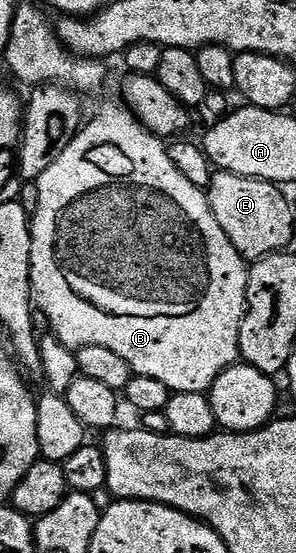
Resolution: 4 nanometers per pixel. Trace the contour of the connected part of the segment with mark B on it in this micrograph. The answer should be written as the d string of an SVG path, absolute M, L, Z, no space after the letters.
M125 105L106 106L94 119L87 121L85 125L78 131L78 135L68 144L68 148L64 148L64 152L60 152L60 156L56 156L56 160L48 167L48 172L44 172L36 180L38 186L38 207L32 210L32 221L30 223L30 235L32 236L32 268L30 269L30 293L32 301L41 313L46 315L46 320L53 337L59 338L65 346L77 352L85 346L99 346L100 348L108 348L112 352L116 352L116 356L124 356L124 360L128 360L131 371L134 374L143 374L144 376L152 376L152 380L160 380L160 384L164 384L173 393L180 392L196 392L197 394L206 394L210 386L216 380L216 376L220 376L220 372L224 372L229 366L235 365L239 361L238 353L238 337L240 336L240 328L242 327L242 318L246 315L246 289L248 288L248 276L250 271L245 258L240 256L240 252L236 252L236 248L232 248L232 240L228 240L228 236L224 236L224 228L220 228L220 224L216 224L216 216L212 216L212 208L210 201L206 198L206 192L203 187L192 184L181 174L176 168L176 164L172 164L170 159L170 151L167 143L159 138L157 134L147 130Z

